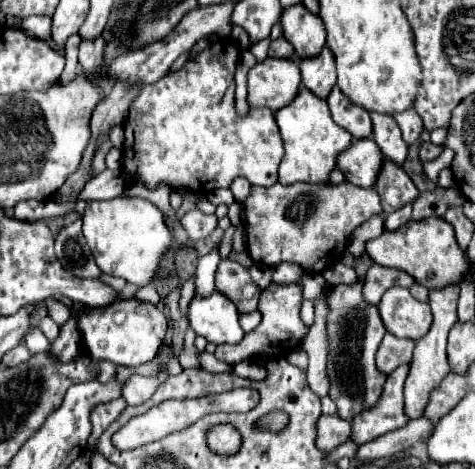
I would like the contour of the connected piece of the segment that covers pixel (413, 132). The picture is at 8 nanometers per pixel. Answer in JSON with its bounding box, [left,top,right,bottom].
[394,108,424,144]

